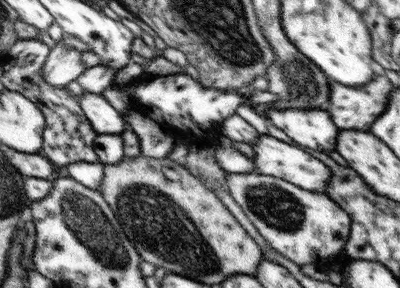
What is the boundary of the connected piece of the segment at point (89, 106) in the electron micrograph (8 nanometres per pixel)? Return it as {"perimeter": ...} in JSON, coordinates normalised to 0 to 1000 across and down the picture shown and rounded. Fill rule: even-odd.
{"perimeter":[[[210,323],[195,361],[240,465],[303,465],[313,438],[303,389],[278,372],[250,326]]]}

